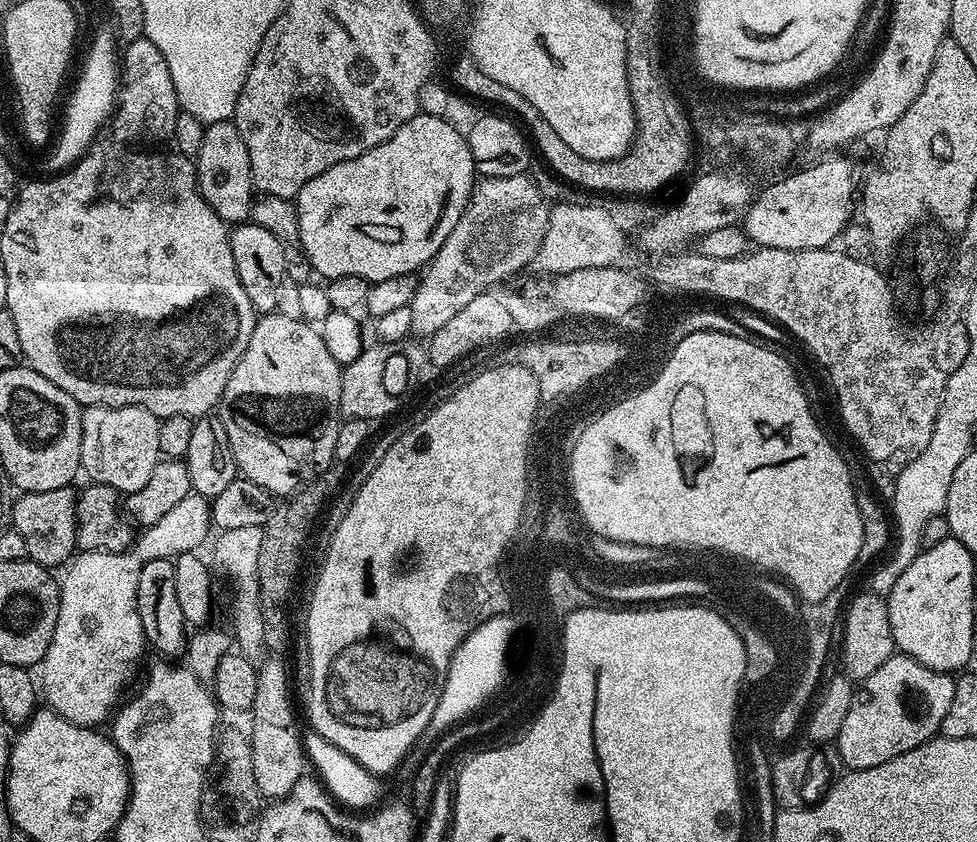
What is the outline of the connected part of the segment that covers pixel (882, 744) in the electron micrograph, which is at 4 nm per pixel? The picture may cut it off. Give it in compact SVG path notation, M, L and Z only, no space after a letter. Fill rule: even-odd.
M894 654L874 674L870 674L859 685L855 693L850 714L846 714L846 722L842 722L842 730L836 735L834 747L840 751L840 760L848 770L882 766L882 762L890 762L890 758L898 758L898 754L906 754L906 750L914 750L914 746L922 746L940 732L942 718L946 718L946 710L950 710L950 702L954 699L955 679L947 672L930 670L922 666L914 658L903 654Z

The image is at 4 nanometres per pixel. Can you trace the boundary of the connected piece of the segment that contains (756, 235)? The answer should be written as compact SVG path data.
M832 154L821 164L812 164L801 172L792 172L776 180L764 193L757 195L742 217L742 227L753 245L778 250L814 250L835 245L852 216L852 203L858 200L856 168L844 154Z

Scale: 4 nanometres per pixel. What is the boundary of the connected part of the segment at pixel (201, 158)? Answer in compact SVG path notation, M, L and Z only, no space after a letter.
M223 120L205 127L202 150L198 150L194 163L196 181L200 183L200 197L212 207L214 214L218 214L218 218L222 218L229 226L247 221L252 215L254 199L250 154L242 134L232 120Z

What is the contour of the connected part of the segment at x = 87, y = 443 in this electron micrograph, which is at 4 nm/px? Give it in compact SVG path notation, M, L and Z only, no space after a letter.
M93 404L85 407L82 412L82 450L80 451L80 466L86 473L88 471L88 480L97 484L105 484L106 486L114 486L114 490L118 494L127 494L142 490L142 486L146 486L146 482L150 482L150 474L154 474L154 466L162 458L160 447L158 446L158 430L160 429L161 417L150 414L150 410L139 408L138 406L122 406L121 408L111 408L110 406L102 406L101 404Z

